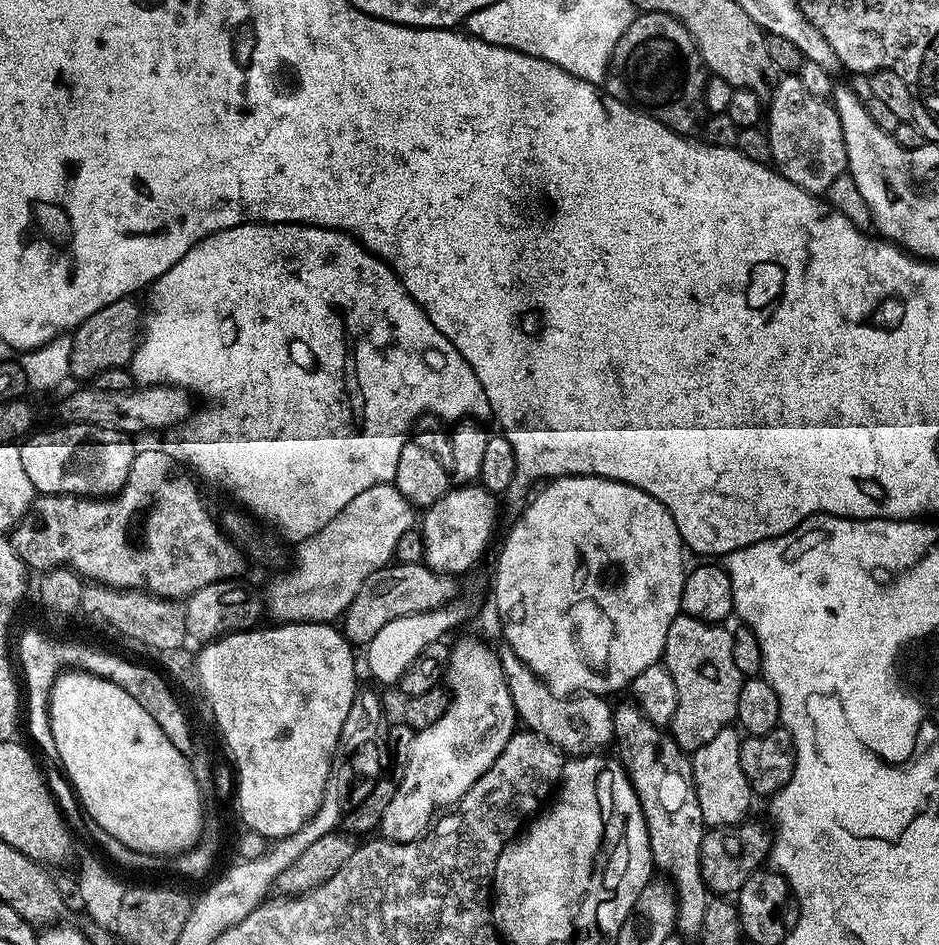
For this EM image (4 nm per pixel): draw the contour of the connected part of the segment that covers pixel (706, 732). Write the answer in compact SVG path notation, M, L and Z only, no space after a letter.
M679 613L668 628L663 663L670 670L678 690L678 706L675 707L674 716L670 725L670 734L685 753L691 754L701 748L706 742L714 738L730 720L725 713L720 712L716 690L720 686L716 664L710 660L712 654L705 642L712 636L712 644L718 648L729 641L729 633L724 632L721 625L713 625L711 632L707 623L686 614Z

